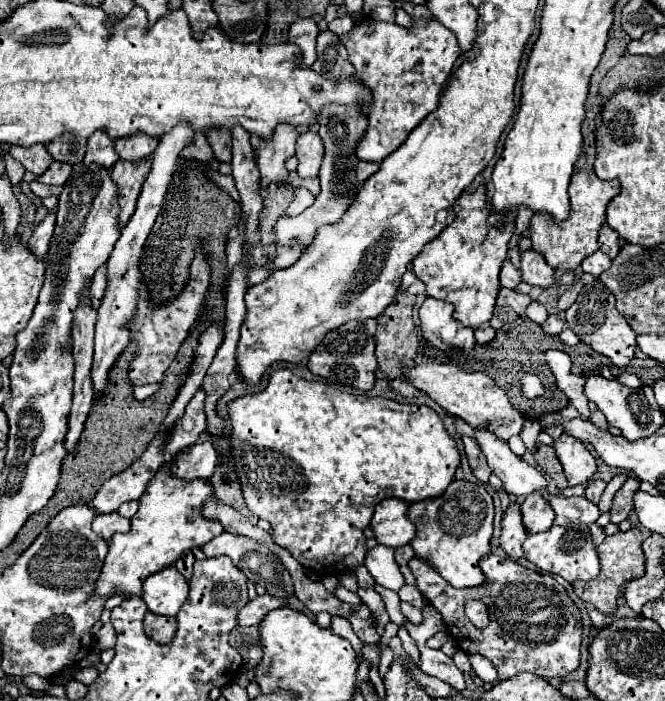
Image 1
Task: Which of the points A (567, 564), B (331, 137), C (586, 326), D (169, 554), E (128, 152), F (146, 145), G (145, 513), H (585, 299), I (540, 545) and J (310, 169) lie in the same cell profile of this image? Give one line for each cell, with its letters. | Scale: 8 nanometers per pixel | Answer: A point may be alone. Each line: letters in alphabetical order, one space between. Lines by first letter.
A I
B
C H
D G
E F
J

